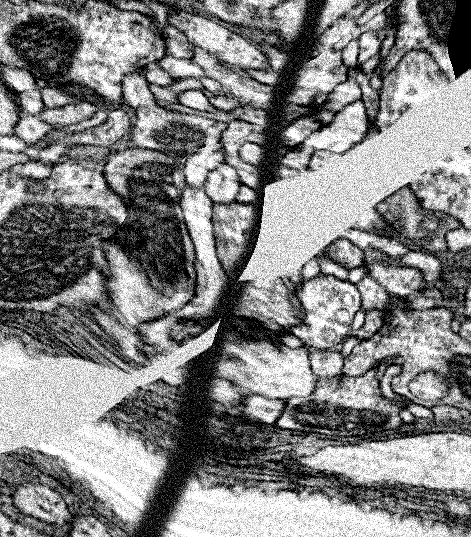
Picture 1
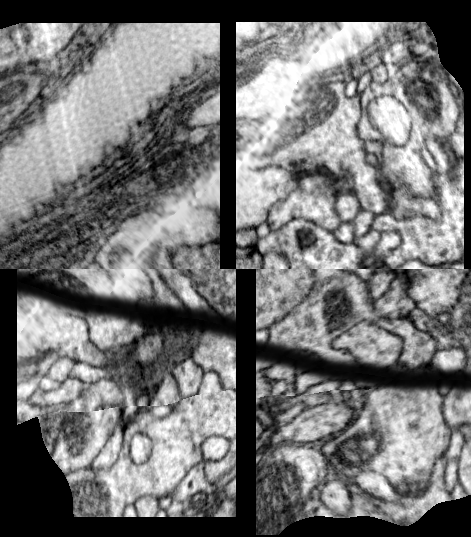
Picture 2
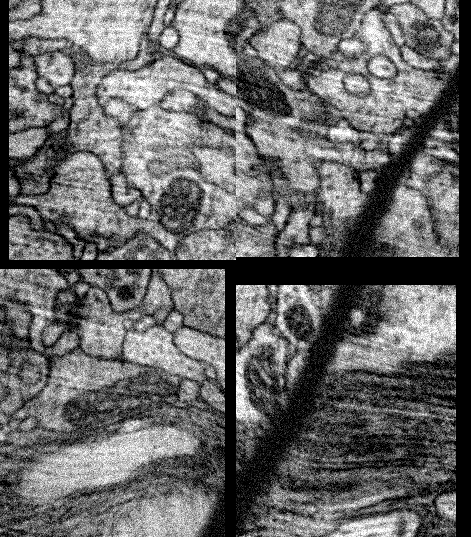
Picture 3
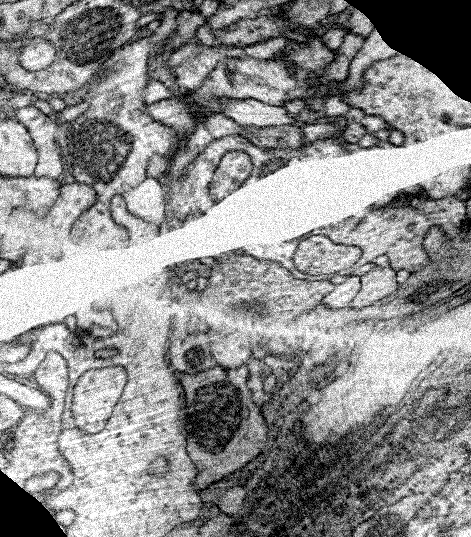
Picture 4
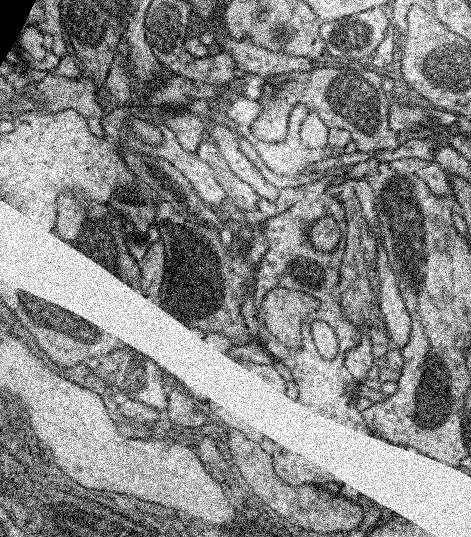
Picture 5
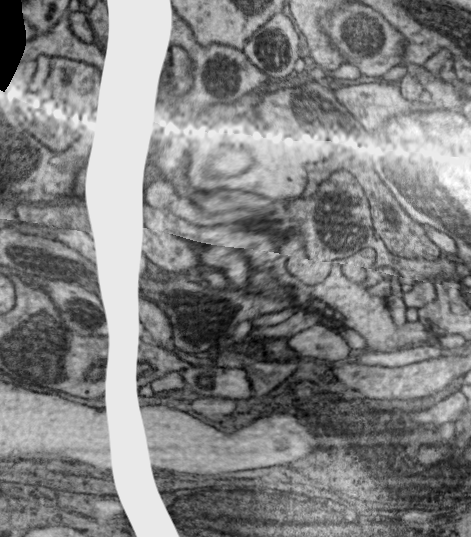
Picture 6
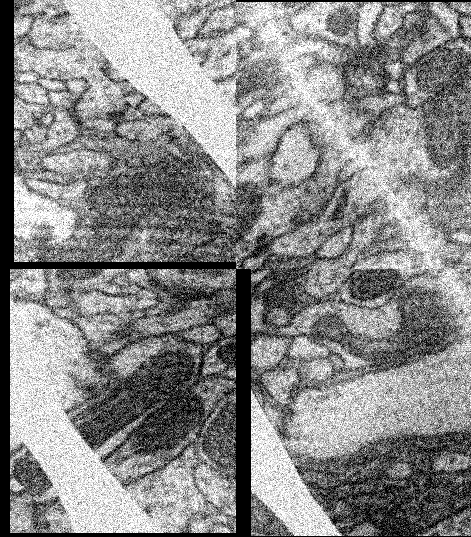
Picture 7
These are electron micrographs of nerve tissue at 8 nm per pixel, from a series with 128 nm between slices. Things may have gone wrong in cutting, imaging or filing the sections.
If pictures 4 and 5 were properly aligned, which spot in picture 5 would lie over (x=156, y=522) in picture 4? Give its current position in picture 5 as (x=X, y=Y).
(x=18, y=198)

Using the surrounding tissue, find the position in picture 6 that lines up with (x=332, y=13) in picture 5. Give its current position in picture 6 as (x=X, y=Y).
(x=247, y=38)

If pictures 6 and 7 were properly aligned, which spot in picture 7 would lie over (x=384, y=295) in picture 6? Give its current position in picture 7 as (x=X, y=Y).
(x=66, y=88)

